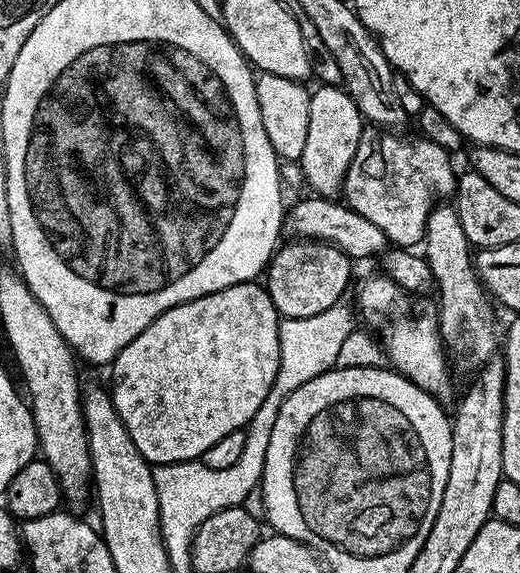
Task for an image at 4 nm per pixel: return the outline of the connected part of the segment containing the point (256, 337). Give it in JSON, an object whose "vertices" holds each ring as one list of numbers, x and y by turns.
{"vertices":[[257,280,245,281,236,283,232,287,224,287,224,291,209,293,164,311,144,332,136,335,136,339,132,339,132,343,128,343,128,347,124,347,124,351,118,353,112,362,114,410,120,415,128,435,132,435,132,443,136,443,140,455,144,455,144,459,149,461,151,466,197,461,202,458,204,451,208,451,208,447,216,447,216,443,220,443,220,439,224,439,224,435,237,429,245,430,253,422,256,411,260,411,260,403,264,403,264,398,268,396,268,391,276,379,276,371,280,367,279,320,280,314,276,311,265,284,259,283]]}

